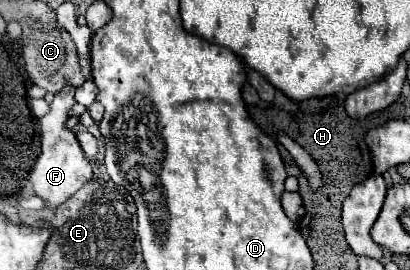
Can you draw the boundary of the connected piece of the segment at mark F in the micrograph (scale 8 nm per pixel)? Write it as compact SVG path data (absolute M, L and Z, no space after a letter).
M65 83L63 89L55 95L51 111L43 117L43 135L39 139L41 153L29 173L29 181L33 183L35 193L45 199L47 207L57 207L65 203L77 189L81 189L93 177L93 167L77 141L77 133L67 127L69 113L75 103L75 87L71 83Z

